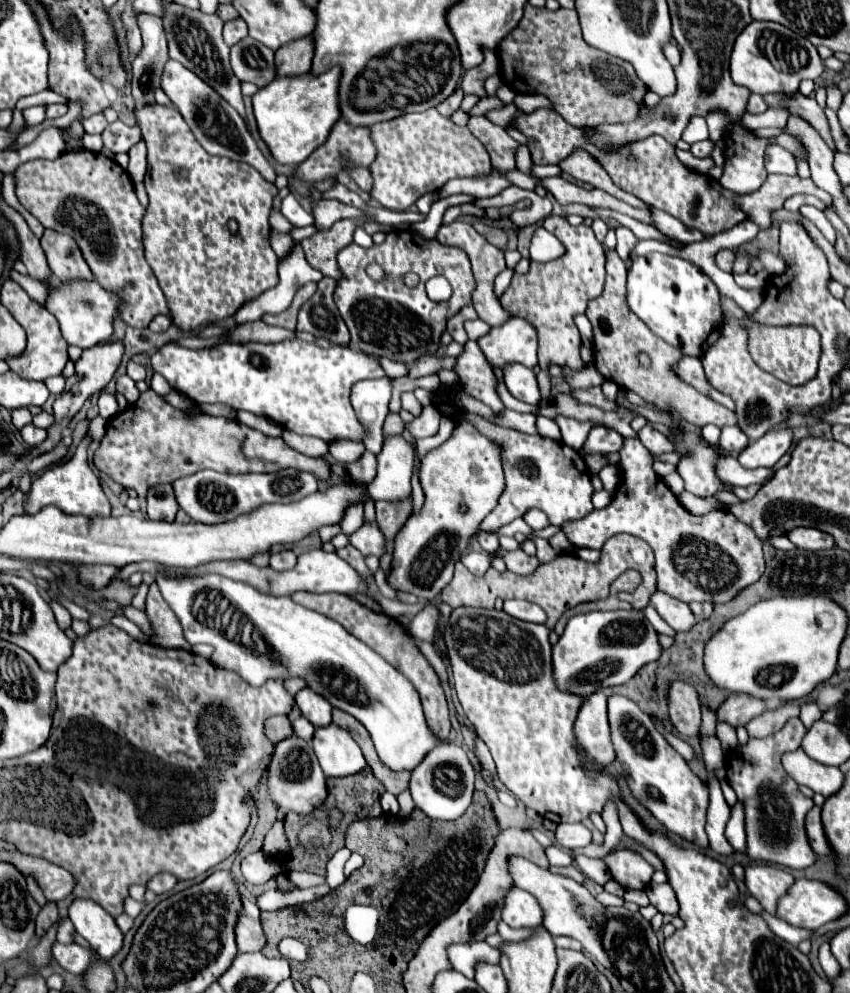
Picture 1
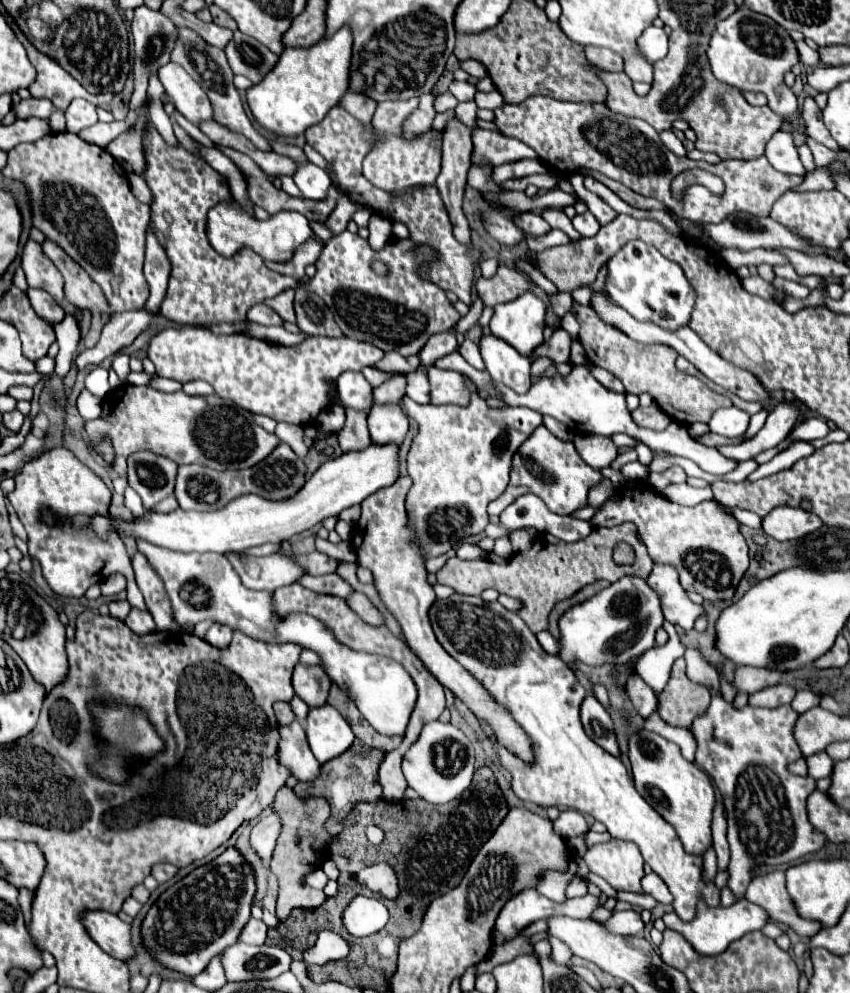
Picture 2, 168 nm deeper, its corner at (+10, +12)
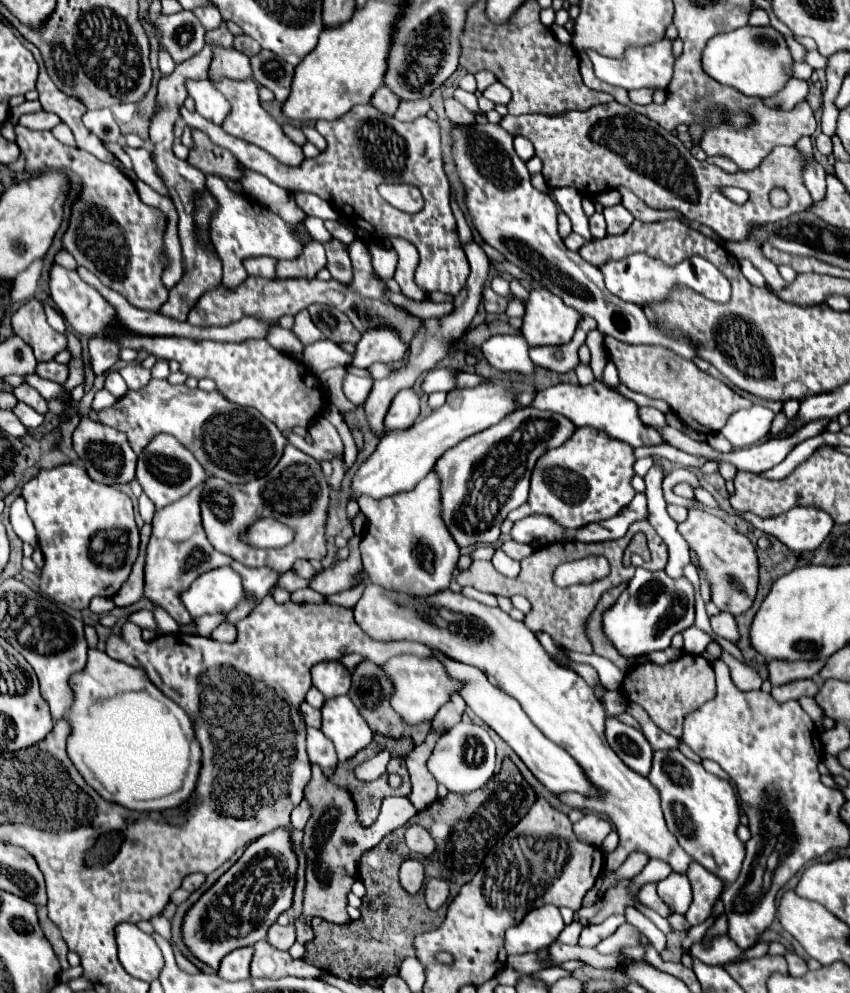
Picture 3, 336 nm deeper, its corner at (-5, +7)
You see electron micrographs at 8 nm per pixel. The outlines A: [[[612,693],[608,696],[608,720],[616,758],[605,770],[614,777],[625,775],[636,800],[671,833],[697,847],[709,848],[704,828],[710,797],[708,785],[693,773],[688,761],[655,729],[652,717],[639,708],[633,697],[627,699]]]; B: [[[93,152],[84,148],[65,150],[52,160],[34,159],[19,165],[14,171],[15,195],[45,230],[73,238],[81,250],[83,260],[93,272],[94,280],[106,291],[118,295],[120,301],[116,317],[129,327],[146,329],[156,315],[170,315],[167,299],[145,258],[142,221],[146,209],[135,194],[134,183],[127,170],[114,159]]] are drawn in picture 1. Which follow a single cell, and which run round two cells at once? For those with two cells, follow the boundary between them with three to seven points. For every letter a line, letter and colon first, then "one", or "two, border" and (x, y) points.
A: one
B: one

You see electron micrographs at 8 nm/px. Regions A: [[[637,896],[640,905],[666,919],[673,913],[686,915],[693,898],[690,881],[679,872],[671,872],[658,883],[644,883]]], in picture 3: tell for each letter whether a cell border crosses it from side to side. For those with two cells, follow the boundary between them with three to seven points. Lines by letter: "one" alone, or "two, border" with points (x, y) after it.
A: two, border (657, 883), (656, 892), (672, 913)

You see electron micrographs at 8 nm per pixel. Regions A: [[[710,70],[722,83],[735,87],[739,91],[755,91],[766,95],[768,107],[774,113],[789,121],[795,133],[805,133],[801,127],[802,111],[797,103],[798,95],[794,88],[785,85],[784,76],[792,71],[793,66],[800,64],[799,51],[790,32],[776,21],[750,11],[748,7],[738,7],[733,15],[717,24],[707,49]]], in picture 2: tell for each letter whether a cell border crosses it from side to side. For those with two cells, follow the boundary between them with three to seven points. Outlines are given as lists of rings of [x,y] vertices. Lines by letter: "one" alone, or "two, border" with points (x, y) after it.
A: one

